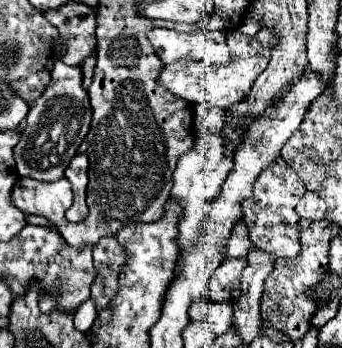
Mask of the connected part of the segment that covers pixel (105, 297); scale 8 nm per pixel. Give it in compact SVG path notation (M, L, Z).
M114 235L100 239L98 247L94 247L94 267L96 279L92 283L92 301L96 305L96 313L110 309L114 295L118 293L118 275L122 267L126 267L126 253Z

